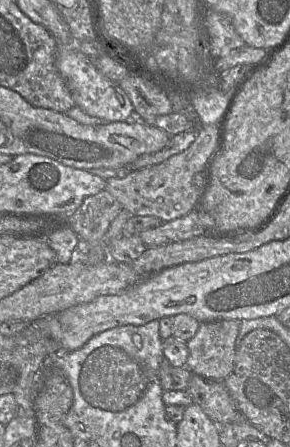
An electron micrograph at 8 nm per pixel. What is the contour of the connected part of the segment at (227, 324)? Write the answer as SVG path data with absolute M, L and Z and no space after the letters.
M218 320L201 323L195 336L187 343L186 367L193 374L224 381L232 372L235 344L242 320Z

